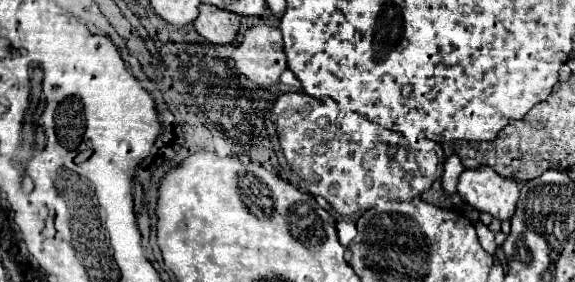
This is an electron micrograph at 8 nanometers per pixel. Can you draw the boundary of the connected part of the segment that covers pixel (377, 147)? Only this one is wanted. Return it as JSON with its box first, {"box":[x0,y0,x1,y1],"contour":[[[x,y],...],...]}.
{"box":[272,93,442,215],"contour":[[[306,93],[280,95],[272,111],[278,115],[280,145],[290,169],[298,173],[298,185],[314,197],[322,195],[340,215],[366,211],[382,197],[412,199],[442,175],[442,147],[426,137],[400,135],[360,115],[342,115],[334,103],[318,103]]]}

